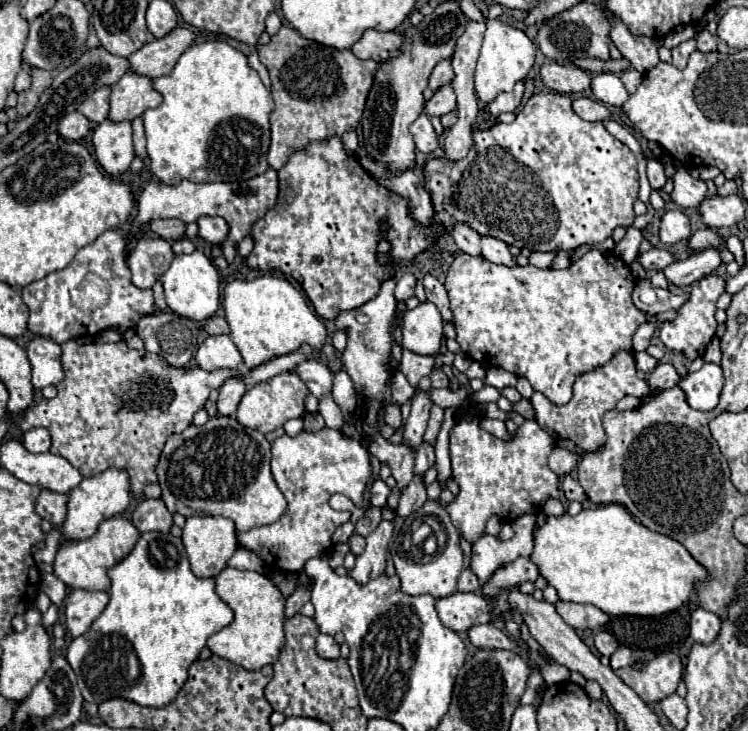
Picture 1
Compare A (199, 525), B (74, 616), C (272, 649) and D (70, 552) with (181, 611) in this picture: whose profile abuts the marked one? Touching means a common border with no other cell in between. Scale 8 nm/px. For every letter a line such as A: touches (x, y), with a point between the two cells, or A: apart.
A: touches (189, 563)
B: touches (94, 620)
C: touches (229, 608)
D: touches (117, 562)

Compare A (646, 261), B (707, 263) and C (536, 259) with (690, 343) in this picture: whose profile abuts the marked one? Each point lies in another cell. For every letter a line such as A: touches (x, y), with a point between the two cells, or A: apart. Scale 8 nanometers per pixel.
A: apart
B: touches (705, 276)
C: apart

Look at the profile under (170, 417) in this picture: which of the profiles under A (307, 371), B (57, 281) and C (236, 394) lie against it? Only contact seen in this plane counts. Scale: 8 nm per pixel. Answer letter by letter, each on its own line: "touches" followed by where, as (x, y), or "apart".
A: touches (303, 362)
B: touches (69, 339)
C: touches (230, 378)

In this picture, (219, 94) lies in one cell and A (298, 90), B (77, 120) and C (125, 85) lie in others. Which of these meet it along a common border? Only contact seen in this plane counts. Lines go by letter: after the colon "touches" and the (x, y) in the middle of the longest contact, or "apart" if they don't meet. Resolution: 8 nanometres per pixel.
A: touches (270, 128)
B: apart
C: touches (159, 103)

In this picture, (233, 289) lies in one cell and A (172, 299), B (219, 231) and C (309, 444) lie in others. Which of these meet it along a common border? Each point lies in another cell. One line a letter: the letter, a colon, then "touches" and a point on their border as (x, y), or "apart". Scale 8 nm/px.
A: touches (220, 296)
B: apart
C: apart

